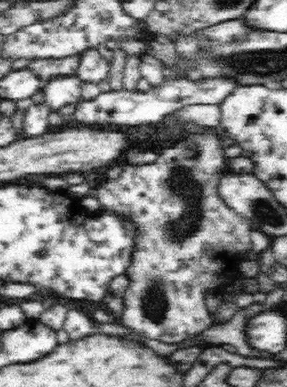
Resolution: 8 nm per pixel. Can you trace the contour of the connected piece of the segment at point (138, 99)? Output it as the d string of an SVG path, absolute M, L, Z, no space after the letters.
M185 77L167 78L163 83L153 86L149 92L128 92L127 90L100 93L93 100L80 101L71 115L71 122L77 126L90 124L115 124L115 126L141 126L155 123L171 116L180 108L190 105L221 105L237 85L227 78L212 80L190 80Z

